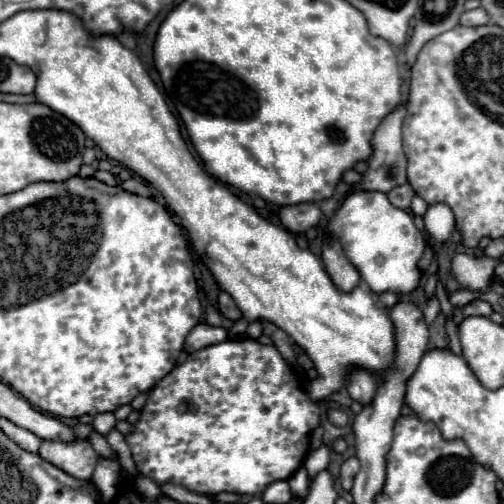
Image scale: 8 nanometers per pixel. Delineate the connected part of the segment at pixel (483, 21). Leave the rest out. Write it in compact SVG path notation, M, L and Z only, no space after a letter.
M482 7L474 9L474 11L464 11L460 17L460 25L468 25L468 27L478 27L478 25L488 25L490 17L488 13L484 13Z

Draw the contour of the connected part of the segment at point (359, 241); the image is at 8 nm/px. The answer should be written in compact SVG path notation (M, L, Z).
M356 191L348 195L344 205L330 219L326 233L336 233L338 241L348 253L348 259L352 265L356 265L370 291L410 293L418 287L420 271L416 265L426 249L424 235L416 229L410 213L394 207L386 193Z

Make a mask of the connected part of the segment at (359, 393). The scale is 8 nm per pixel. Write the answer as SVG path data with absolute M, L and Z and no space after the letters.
M356 369L350 373L346 387L348 387L348 393L354 401L358 401L360 405L368 405L374 399L378 383L374 381L374 377L368 371Z

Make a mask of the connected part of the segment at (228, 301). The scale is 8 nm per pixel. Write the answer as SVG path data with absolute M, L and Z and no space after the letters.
M220 293L218 295L218 309L220 309L220 313L224 315L224 313L240 313L240 309L236 307L236 303L234 303L234 299L228 295L228 293Z

